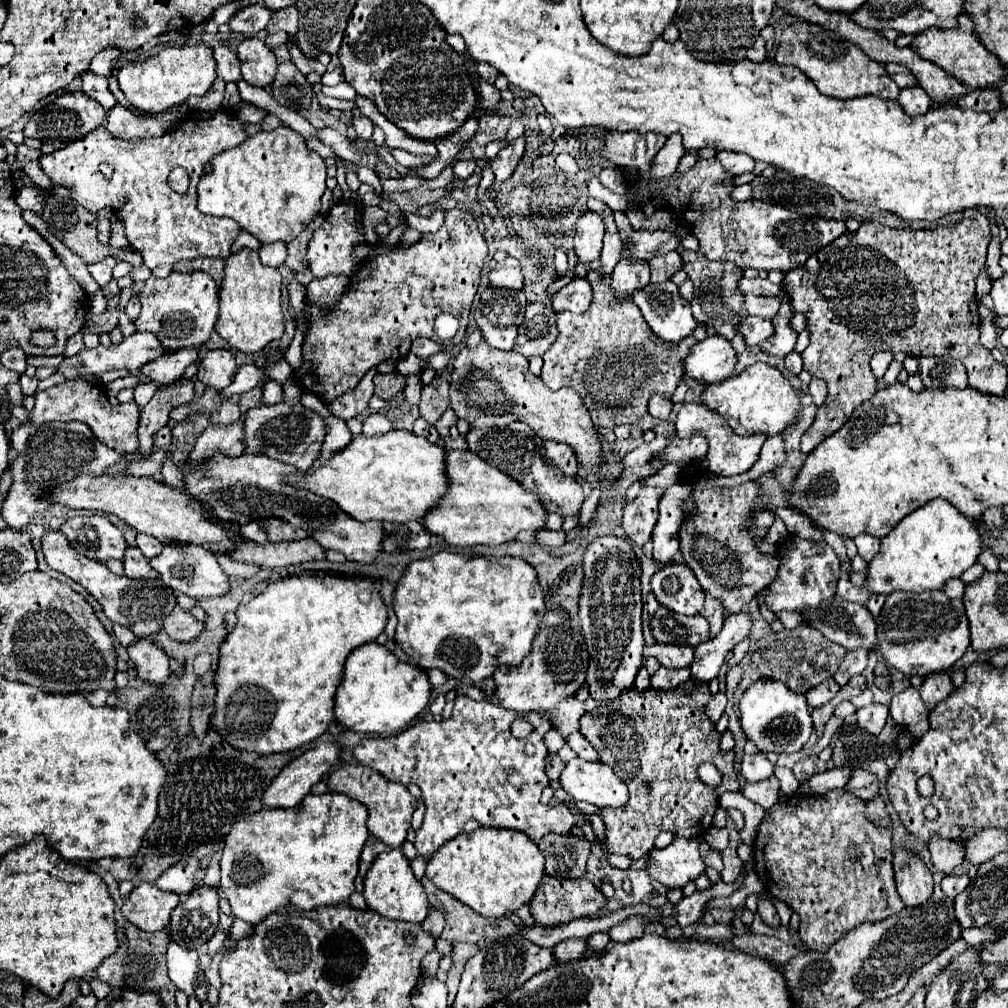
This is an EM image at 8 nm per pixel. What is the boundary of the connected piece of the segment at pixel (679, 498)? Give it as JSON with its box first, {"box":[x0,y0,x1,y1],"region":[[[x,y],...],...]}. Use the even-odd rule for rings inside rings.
{"box":[651,484,693,564],"region":[[[675,484],[659,500],[659,520],[657,520],[653,536],[651,536],[655,562],[669,564],[677,556],[679,526],[683,524],[685,514],[689,514],[689,510],[693,510],[693,502],[689,496],[691,494],[689,494],[687,486]]]}

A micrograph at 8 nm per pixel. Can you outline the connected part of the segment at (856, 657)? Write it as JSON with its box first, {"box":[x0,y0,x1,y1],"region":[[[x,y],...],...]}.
{"box":[833,650,869,686],"region":[[[851,650],[851,652],[847,652],[843,664],[839,666],[839,670],[833,676],[839,686],[847,684],[847,680],[851,676],[857,676],[857,674],[861,674],[865,670],[865,666],[867,666],[867,654],[869,654],[867,650]]]}

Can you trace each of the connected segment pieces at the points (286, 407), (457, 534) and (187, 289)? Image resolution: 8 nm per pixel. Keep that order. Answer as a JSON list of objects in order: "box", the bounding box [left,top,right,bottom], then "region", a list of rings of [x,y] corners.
[{"box":[245,380,325,470],"region":[[[287,380],[283,384],[283,402],[273,406],[257,406],[247,410],[245,414],[245,452],[265,454],[273,460],[281,460],[285,464],[293,464],[299,470],[309,470],[315,458],[319,456],[323,436],[325,436],[325,422],[323,418],[301,406],[301,388],[295,380]]]},{"box":[423,450,547,546],"region":[[[447,450],[447,472],[449,472],[449,492],[433,506],[433,512],[423,520],[423,526],[431,534],[443,536],[449,544],[453,546],[499,546],[509,540],[515,540],[519,532],[529,532],[535,534],[537,530],[545,530],[547,522],[547,510],[545,506],[537,500],[537,494],[525,490],[523,484],[517,484],[517,480],[505,476],[497,468],[489,466],[483,462],[479,456],[475,456],[469,450]]]},{"box":[135,272,219,352],"region":[[[171,272],[163,280],[151,276],[139,292],[139,302],[141,314],[135,320],[135,328],[153,332],[167,352],[175,352],[181,348],[201,346],[209,340],[219,316],[219,286],[205,272]]]}]

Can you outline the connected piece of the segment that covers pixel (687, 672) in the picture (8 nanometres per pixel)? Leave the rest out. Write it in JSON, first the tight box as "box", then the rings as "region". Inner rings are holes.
{"box":[651,668,691,690],"region":[[[659,668],[653,676],[651,676],[651,688],[655,690],[671,690],[677,688],[679,684],[683,684],[685,680],[689,680],[691,676],[691,668]]]}

